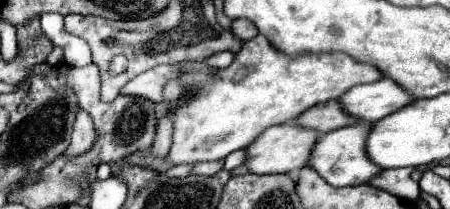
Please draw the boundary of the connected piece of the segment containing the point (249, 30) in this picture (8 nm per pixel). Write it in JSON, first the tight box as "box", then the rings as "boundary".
{"box":[231,19,257,41],"boundary":[[[235,19],[233,25],[231,25],[231,29],[243,41],[249,41],[249,39],[253,39],[257,35],[257,27],[249,19]]]}

